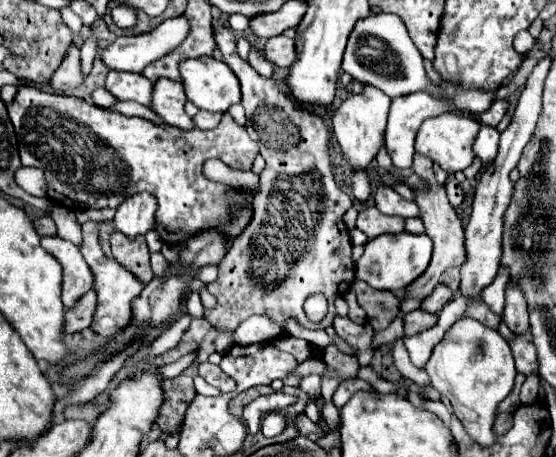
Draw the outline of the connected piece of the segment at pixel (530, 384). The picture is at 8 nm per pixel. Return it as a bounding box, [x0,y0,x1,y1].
[519,374,539,404]

